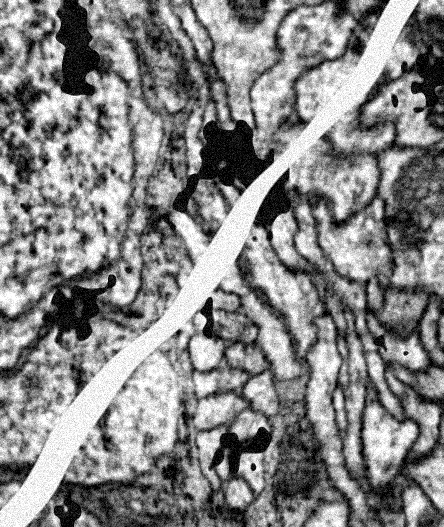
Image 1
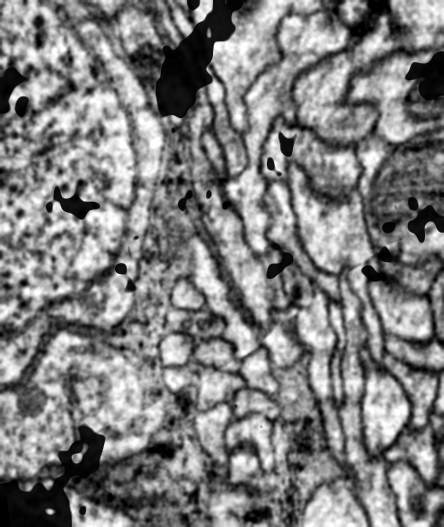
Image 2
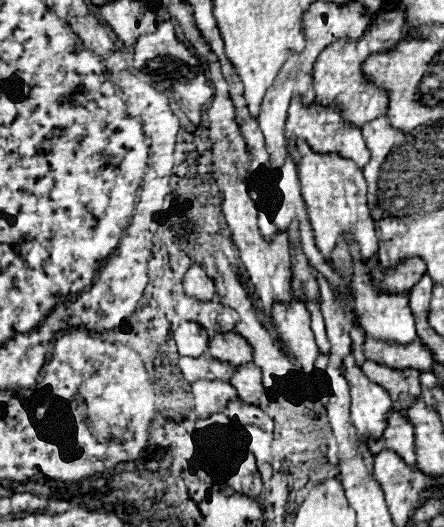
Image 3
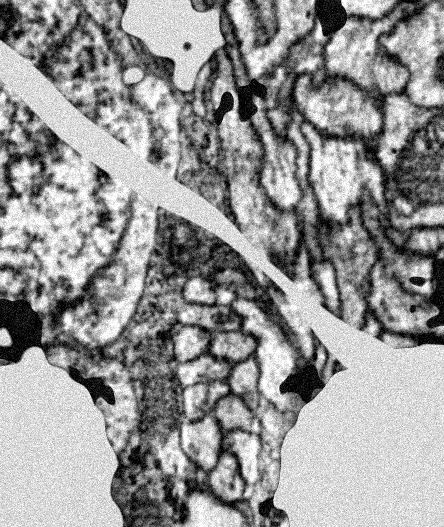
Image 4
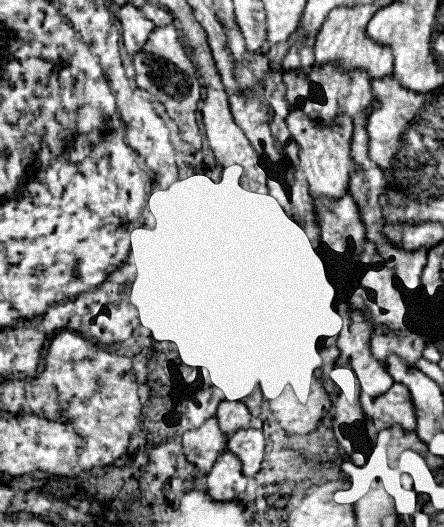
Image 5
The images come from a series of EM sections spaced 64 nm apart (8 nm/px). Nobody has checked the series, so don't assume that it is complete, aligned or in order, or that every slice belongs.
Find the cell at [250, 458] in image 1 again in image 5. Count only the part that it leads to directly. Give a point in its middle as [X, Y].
[249, 444]

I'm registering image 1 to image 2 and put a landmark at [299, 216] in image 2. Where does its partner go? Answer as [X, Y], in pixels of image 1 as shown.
[317, 215]

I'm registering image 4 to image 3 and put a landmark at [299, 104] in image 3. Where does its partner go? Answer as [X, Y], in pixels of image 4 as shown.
[306, 92]

